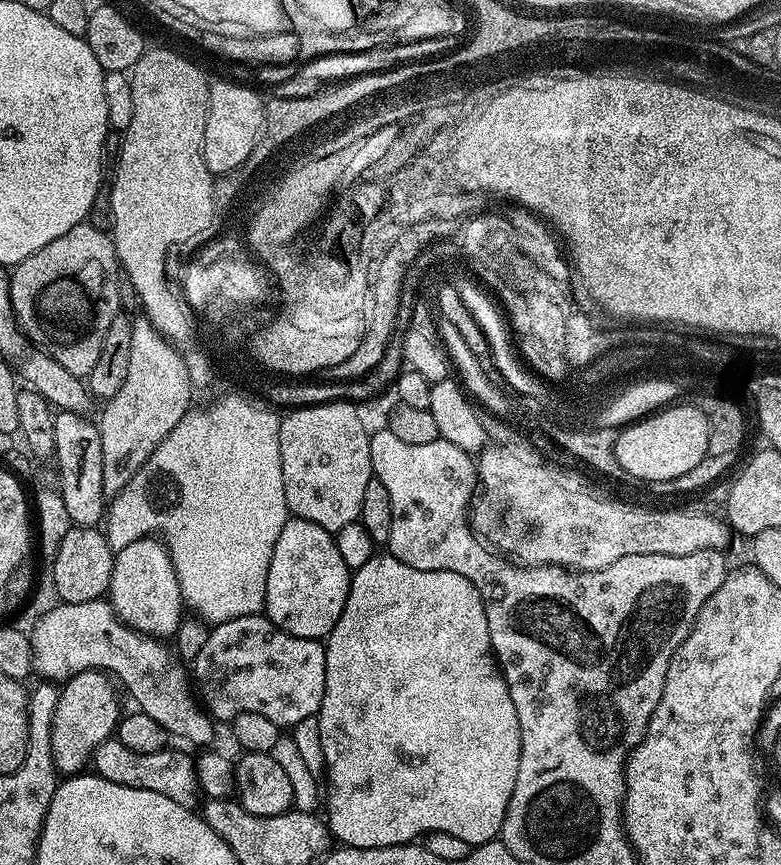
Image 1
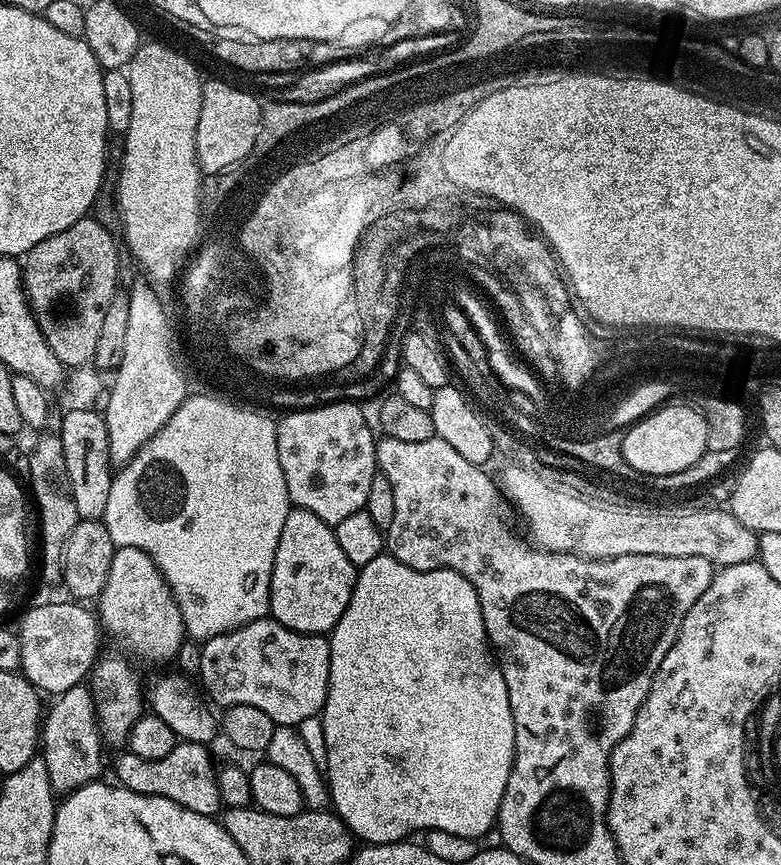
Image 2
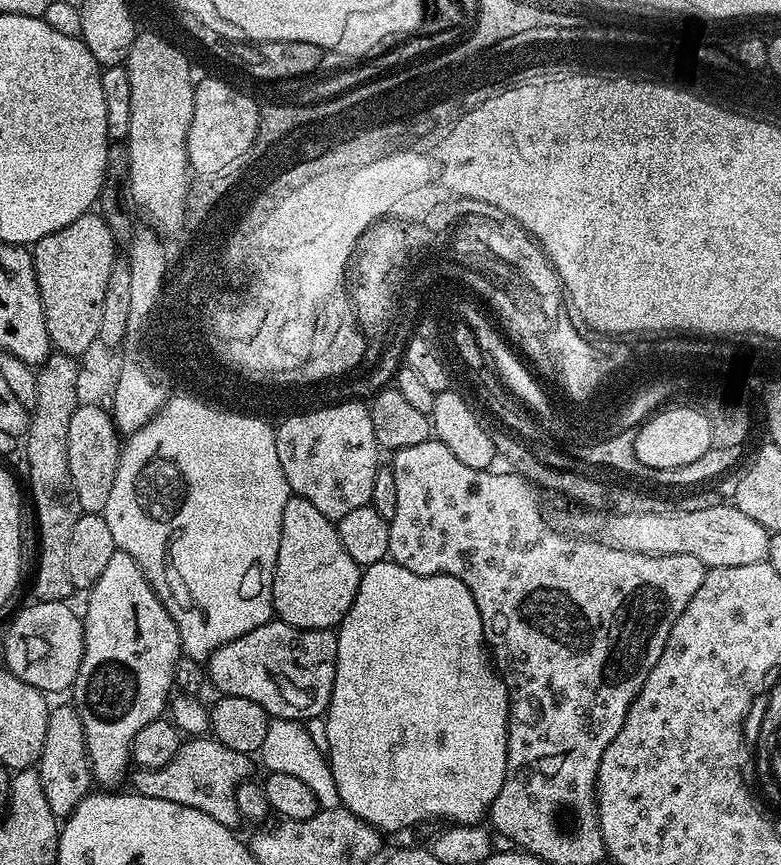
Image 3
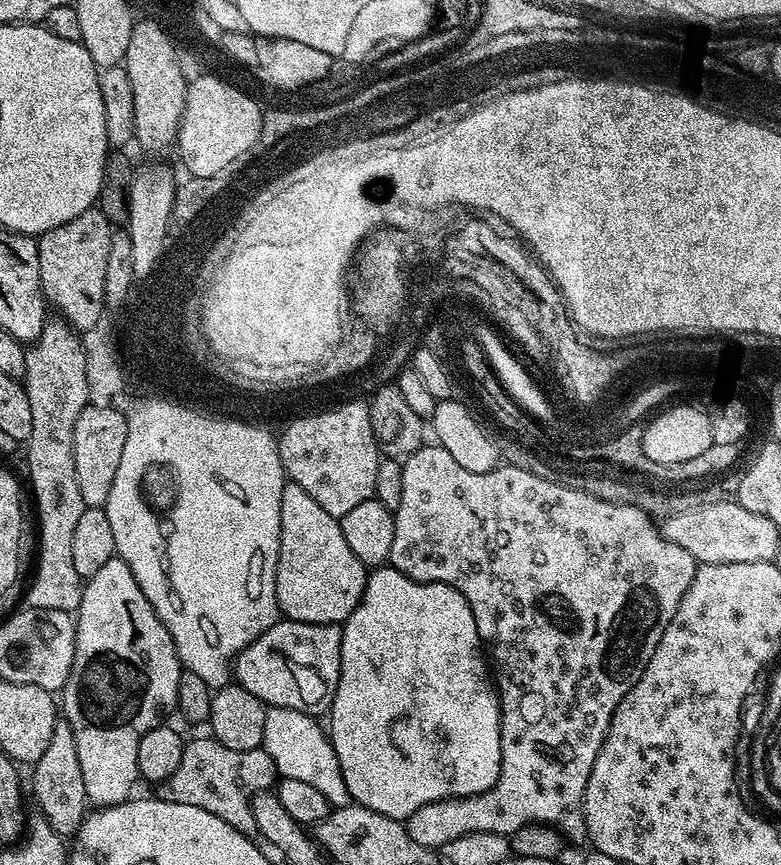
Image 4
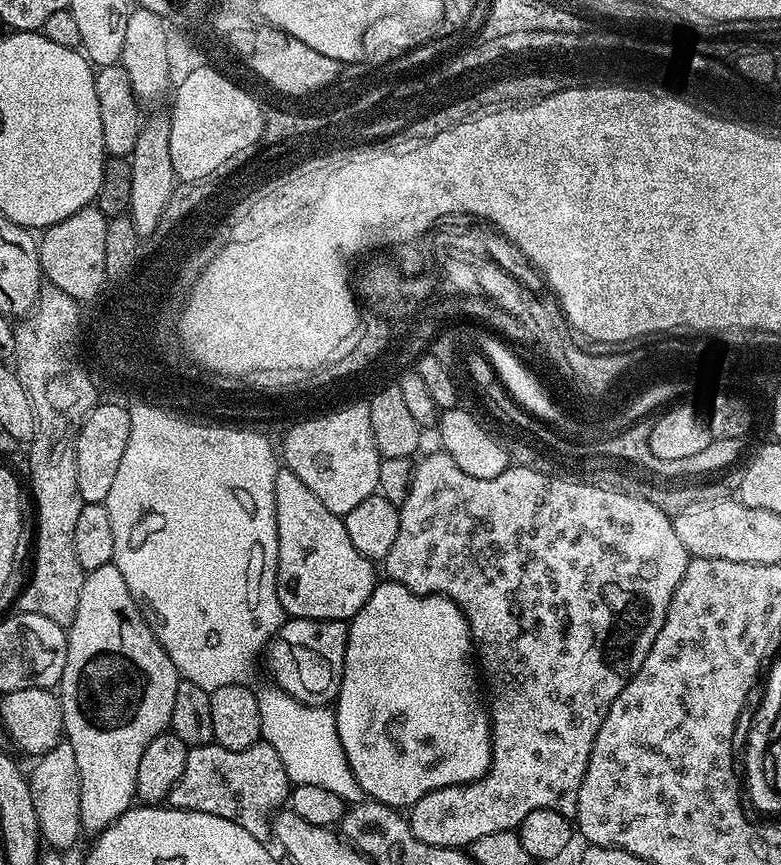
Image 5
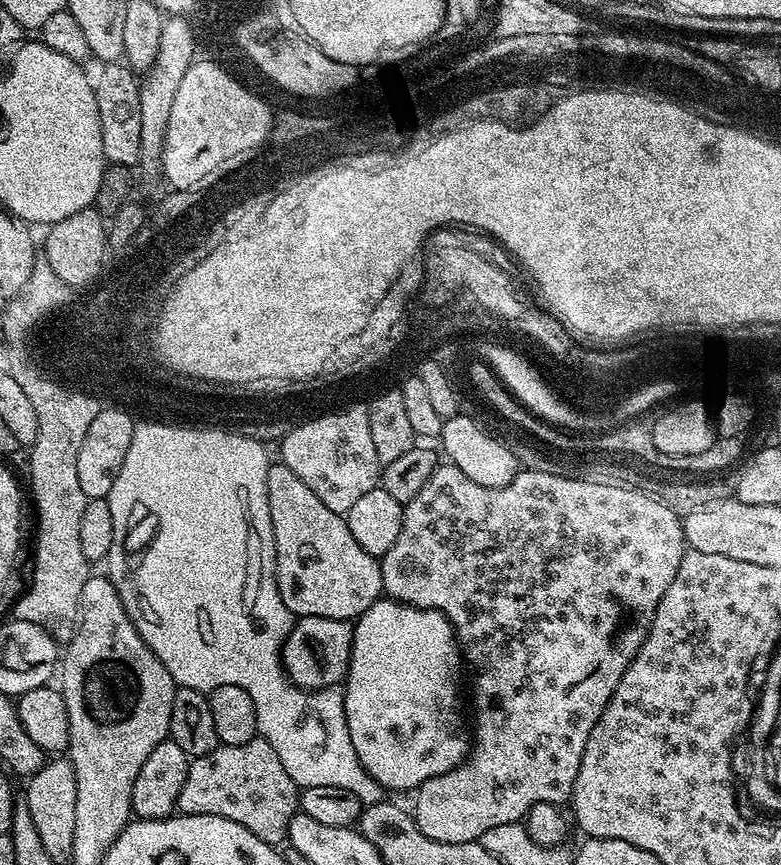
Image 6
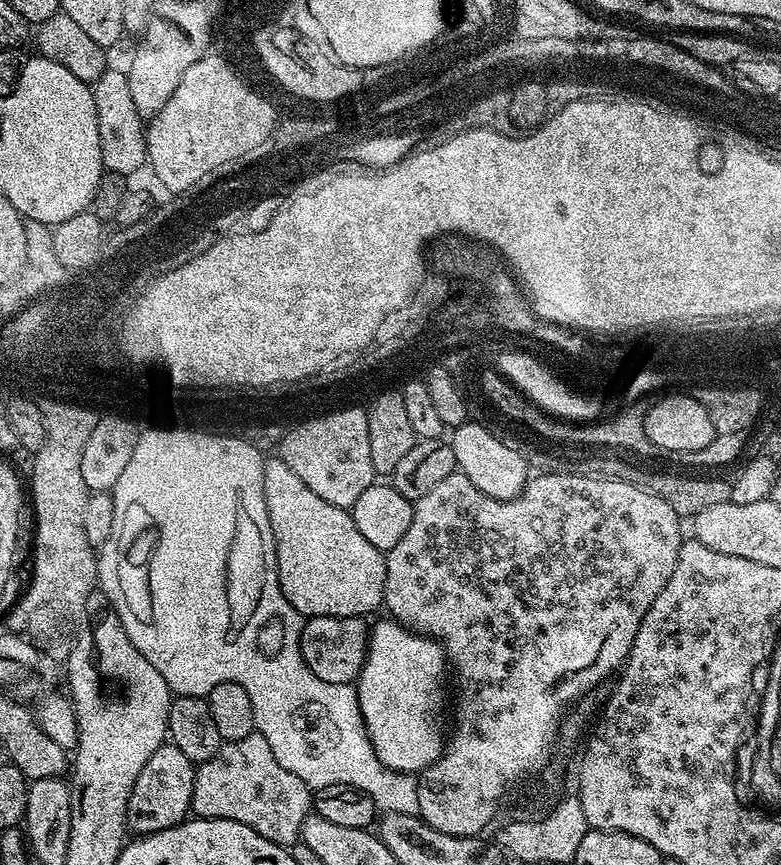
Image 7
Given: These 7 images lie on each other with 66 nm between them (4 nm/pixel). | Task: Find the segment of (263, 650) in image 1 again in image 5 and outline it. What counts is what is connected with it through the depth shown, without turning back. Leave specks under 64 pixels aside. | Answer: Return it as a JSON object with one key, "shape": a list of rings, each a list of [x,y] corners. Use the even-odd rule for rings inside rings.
{"shape":[[[288,618],[272,636],[266,649],[268,668],[275,687],[303,704],[328,706],[340,693],[344,673],[348,624],[342,620],[307,620]]]}

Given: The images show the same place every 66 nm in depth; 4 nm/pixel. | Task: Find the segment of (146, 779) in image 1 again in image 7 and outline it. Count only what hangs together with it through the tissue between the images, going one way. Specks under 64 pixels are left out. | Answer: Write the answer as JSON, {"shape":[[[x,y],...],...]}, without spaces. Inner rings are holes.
{"shape":[[[251,732],[241,740],[230,740],[221,743],[218,754],[198,765],[194,778],[194,794],[192,795],[192,812],[201,820],[229,820],[242,822],[242,826],[250,826],[262,838],[281,846],[291,846],[300,840],[300,831],[304,820],[314,808],[313,789],[302,782],[290,770],[286,770],[274,758],[274,750],[270,750],[270,742],[260,732]]]}

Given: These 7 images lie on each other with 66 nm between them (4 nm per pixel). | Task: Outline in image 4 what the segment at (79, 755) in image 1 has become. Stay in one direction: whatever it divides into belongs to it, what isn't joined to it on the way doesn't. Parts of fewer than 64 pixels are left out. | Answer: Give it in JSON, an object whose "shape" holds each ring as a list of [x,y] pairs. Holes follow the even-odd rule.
{"shape":[[[66,722],[56,723],[50,746],[46,746],[42,758],[38,758],[31,772],[30,796],[40,807],[37,808],[39,815],[44,816],[60,836],[75,837],[90,805],[86,798],[86,785],[82,782],[82,766],[78,766],[78,746],[74,746],[72,731]]]}

